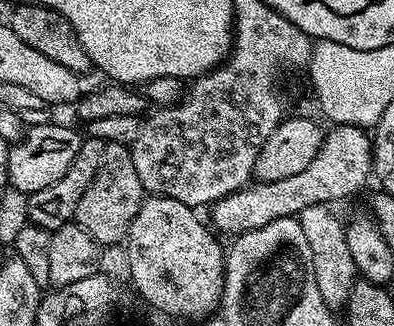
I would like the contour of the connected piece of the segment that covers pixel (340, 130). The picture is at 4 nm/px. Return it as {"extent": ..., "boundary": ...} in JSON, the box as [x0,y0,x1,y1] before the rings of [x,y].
{"extent":[211,123,374,236],"boundary":[[[341,123],[331,129],[333,131],[329,130],[325,134],[324,143],[318,149],[314,161],[310,161],[302,173],[294,173],[294,177],[273,183],[255,182],[239,191],[223,195],[218,202],[211,204],[211,226],[221,236],[245,235],[247,231],[270,225],[270,221],[299,216],[300,211],[310,205],[336,205],[339,199],[358,194],[367,185],[368,178],[371,180],[374,175],[373,136],[365,128],[356,127],[353,123]]]}

